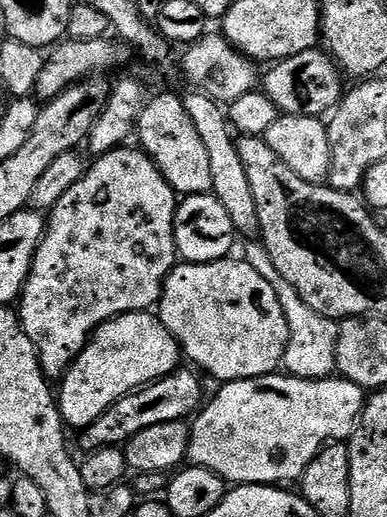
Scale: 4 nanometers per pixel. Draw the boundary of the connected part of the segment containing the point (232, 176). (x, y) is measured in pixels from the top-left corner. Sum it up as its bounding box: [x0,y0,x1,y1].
[182,90,259,233]

